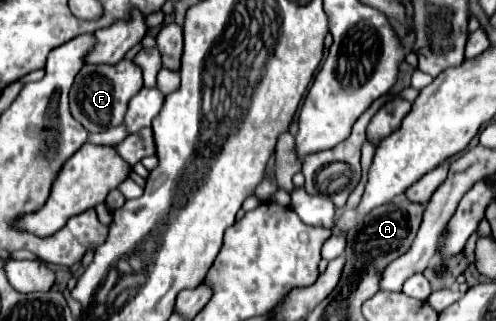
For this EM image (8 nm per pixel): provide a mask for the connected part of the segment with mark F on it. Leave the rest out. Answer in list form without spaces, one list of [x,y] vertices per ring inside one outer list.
[[[120,60],[118,64],[86,64],[70,90],[70,110],[88,132],[104,132],[122,124],[126,106],[140,88],[142,70],[132,60]]]

